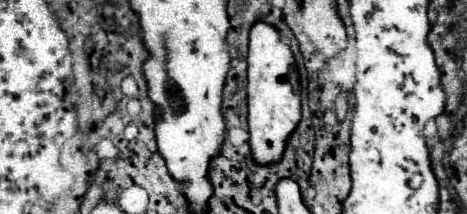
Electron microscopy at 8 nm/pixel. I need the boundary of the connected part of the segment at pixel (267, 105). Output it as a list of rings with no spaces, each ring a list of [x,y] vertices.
[[[258,21],[250,31],[248,51],[248,143],[252,159],[258,165],[280,161],[300,119],[300,81],[294,55],[290,47],[280,41],[280,33],[272,25]]]

